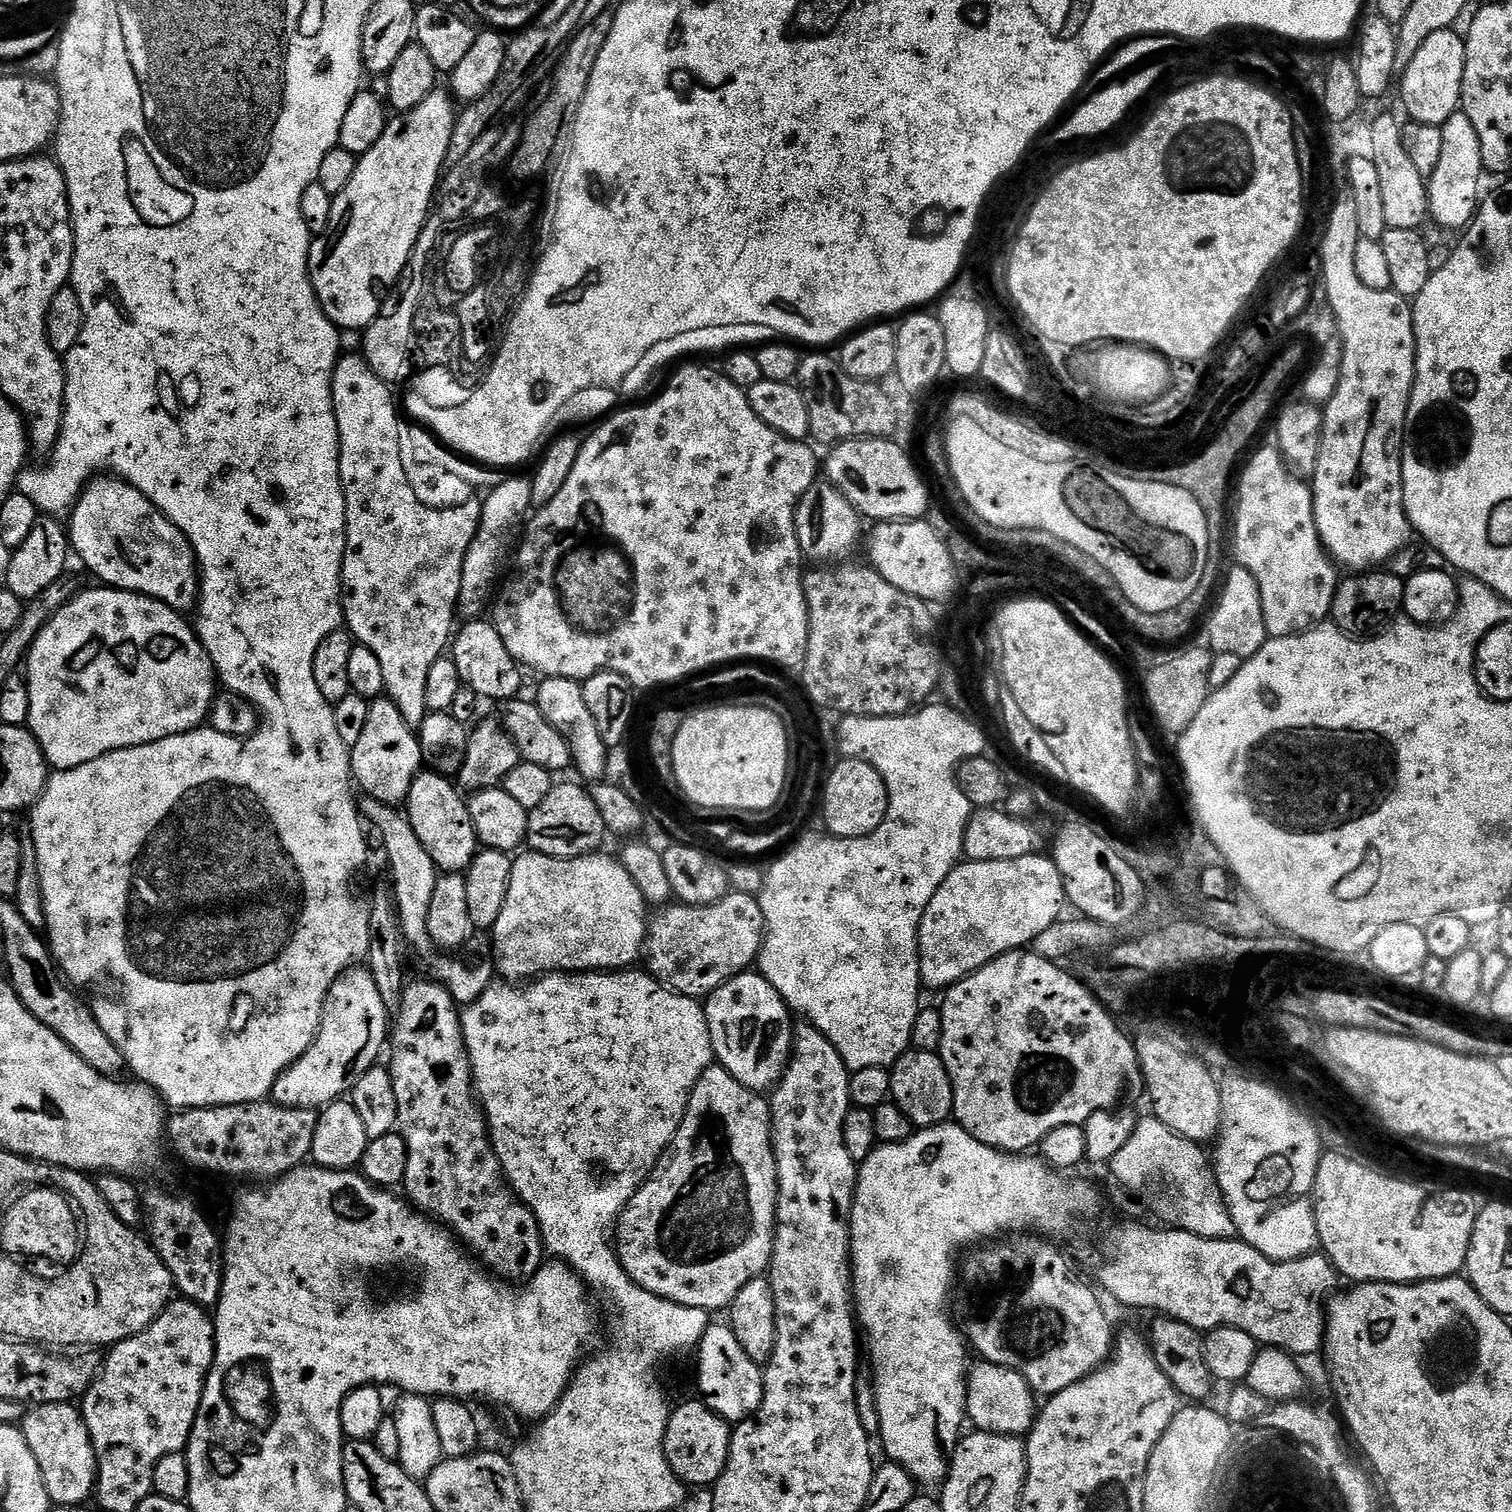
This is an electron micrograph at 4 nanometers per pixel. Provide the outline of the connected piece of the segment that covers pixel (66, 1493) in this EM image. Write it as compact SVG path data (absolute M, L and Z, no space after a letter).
M71 1403L40 1404L32 1413L25 1415L22 1420L22 1431L34 1458L38 1458L38 1466L42 1470L42 1478L46 1482L46 1490L53 1505L59 1504L84 1504L88 1499L93 1499L96 1492L98 1479L98 1465L96 1463L96 1451L92 1445L92 1439L88 1433L88 1427L84 1421L79 1407L71 1408Z

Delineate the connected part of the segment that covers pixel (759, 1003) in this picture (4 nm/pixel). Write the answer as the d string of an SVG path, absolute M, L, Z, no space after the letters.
M759 971L741 972L739 976L727 980L722 987L714 989L704 1004L704 1013L712 1039L712 1050L719 1067L738 1078L742 1086L751 1088L753 1092L764 1094L775 1089L783 1080L794 1055L794 1023L792 1024L793 1013L788 1003L781 998L774 985L760 975Z

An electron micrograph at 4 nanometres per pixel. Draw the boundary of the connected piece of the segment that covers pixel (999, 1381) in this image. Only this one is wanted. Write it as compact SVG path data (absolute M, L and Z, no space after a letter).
M980 1362L976 1369L967 1373L968 1403L966 1416L972 1420L981 1432L993 1432L999 1436L1019 1436L1032 1431L1038 1415L1038 1396L1032 1387L1018 1374L1009 1368L997 1364Z

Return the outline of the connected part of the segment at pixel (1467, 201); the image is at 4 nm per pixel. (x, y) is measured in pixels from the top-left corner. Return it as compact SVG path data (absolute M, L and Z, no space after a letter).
M1464 111L1453 114L1440 128L1442 154L1427 181L1428 210L1431 219L1437 220L1444 228L1467 229L1472 223L1478 201L1481 199L1480 179L1486 176L1486 165L1482 162L1482 142L1478 142L1478 130Z

